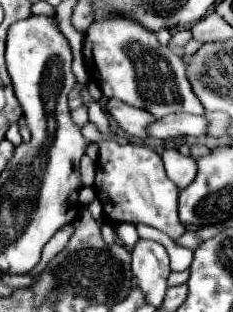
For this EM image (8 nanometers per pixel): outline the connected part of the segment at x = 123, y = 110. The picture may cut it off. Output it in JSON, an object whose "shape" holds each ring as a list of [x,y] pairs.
{"shape":[[[109,100],[107,110],[117,120],[119,128],[123,128],[127,134],[137,136],[137,138],[147,138],[147,126],[157,120],[147,110],[133,108],[133,106],[123,104],[119,100]]]}

